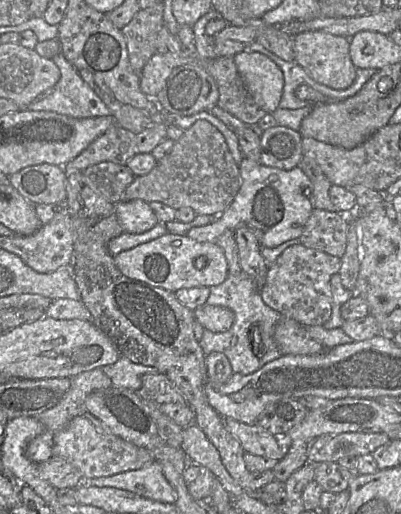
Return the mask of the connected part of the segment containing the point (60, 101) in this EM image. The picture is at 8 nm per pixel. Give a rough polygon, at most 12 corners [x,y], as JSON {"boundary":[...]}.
{"boundary":[[63,53],[58,83],[27,110],[72,118],[112,115]]}

